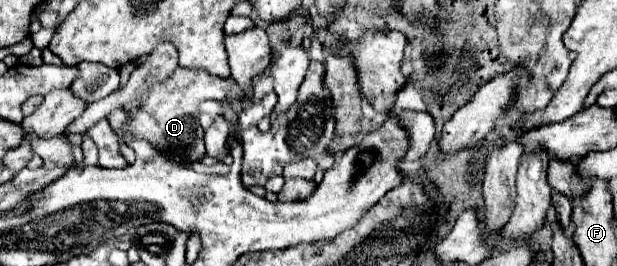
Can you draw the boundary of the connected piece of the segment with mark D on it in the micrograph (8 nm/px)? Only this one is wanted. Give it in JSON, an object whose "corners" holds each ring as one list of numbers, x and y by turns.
{"corners":[[176,68,174,74,166,78,164,82,152,84,148,96,142,100,136,112,128,114,128,120,118,134,122,156,130,148,126,138,132,138,132,140,148,140,170,162,174,162,174,158,182,162,184,166,192,162,200,162,206,156,206,150,204,150,204,138,202,138,204,130,198,124,198,104,202,100,212,100,212,98,218,98,222,102,242,100,242,90,232,78,224,80,218,76,210,76,202,70]]}

